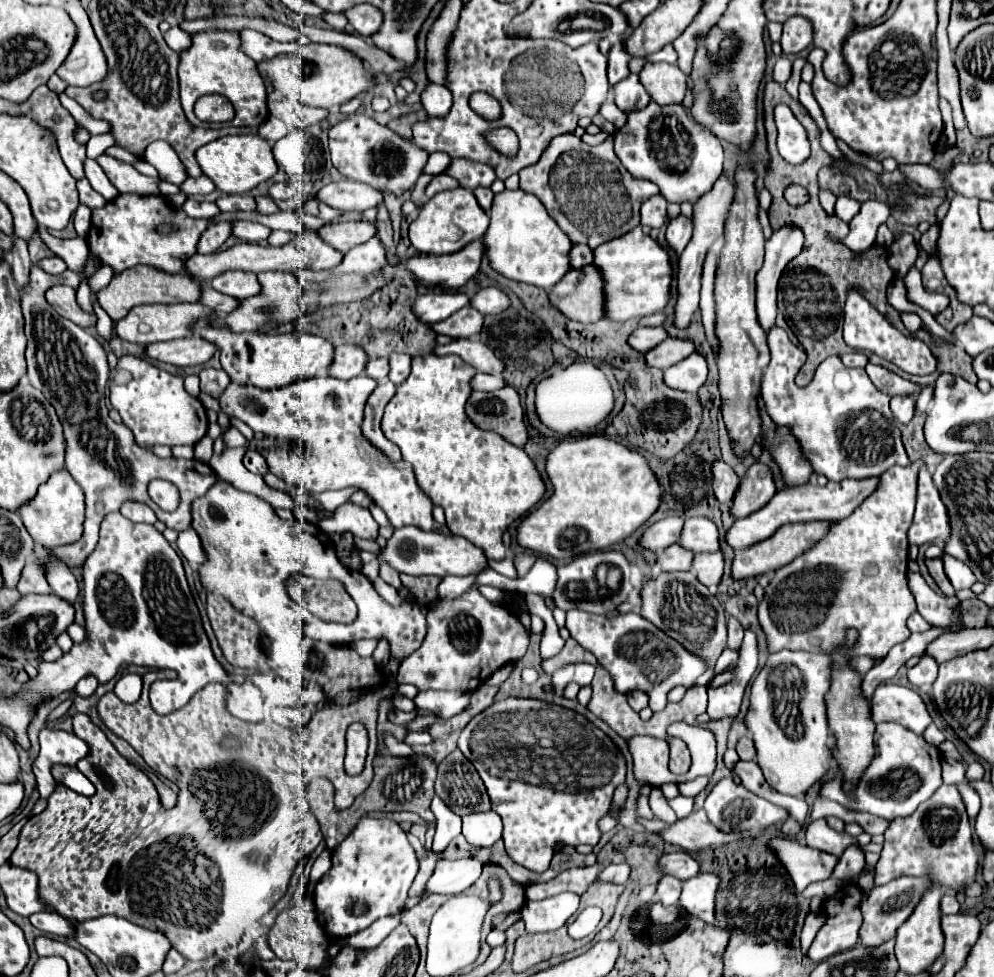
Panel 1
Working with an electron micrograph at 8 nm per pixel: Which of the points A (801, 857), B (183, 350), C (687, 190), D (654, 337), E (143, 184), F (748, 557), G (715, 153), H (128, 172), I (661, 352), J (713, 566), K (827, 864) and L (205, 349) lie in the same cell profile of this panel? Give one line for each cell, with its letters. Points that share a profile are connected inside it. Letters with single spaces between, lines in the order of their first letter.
A K
B L
C G
D
E H
F
I
J

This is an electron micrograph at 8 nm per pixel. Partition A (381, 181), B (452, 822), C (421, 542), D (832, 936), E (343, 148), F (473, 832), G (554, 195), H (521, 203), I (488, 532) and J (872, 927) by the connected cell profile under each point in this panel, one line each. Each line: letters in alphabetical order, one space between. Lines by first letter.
A E
B
C
D
F
G
H
I
J

